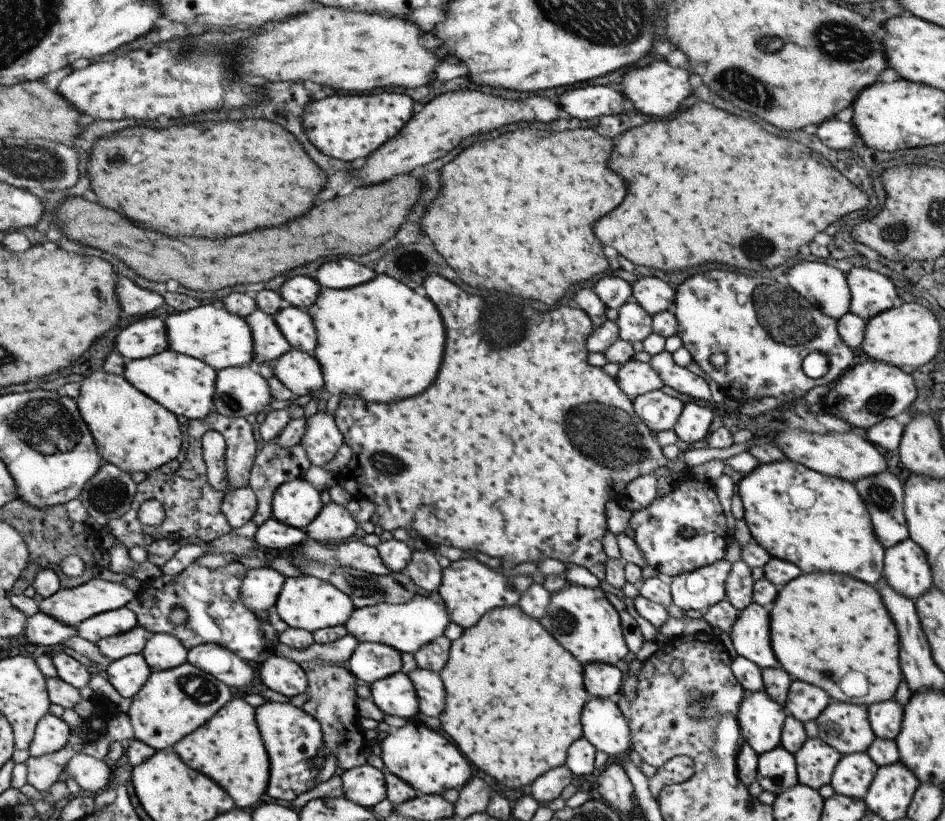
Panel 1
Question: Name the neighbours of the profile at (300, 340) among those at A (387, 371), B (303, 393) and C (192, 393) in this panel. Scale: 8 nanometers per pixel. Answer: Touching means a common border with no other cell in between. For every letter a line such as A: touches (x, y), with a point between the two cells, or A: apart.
A: touches (316, 329)
B: touches (304, 351)
C: apart

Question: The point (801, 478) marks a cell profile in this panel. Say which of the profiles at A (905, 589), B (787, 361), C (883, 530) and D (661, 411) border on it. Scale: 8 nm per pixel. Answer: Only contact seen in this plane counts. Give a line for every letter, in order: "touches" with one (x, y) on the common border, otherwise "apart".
A: touches (882, 562)
B: apart
C: touches (868, 516)
D: apart

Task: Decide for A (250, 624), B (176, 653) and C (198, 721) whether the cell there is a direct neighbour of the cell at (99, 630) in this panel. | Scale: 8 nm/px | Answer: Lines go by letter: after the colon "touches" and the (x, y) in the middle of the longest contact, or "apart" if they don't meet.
A: touches (134, 613)
B: apart
C: apart

